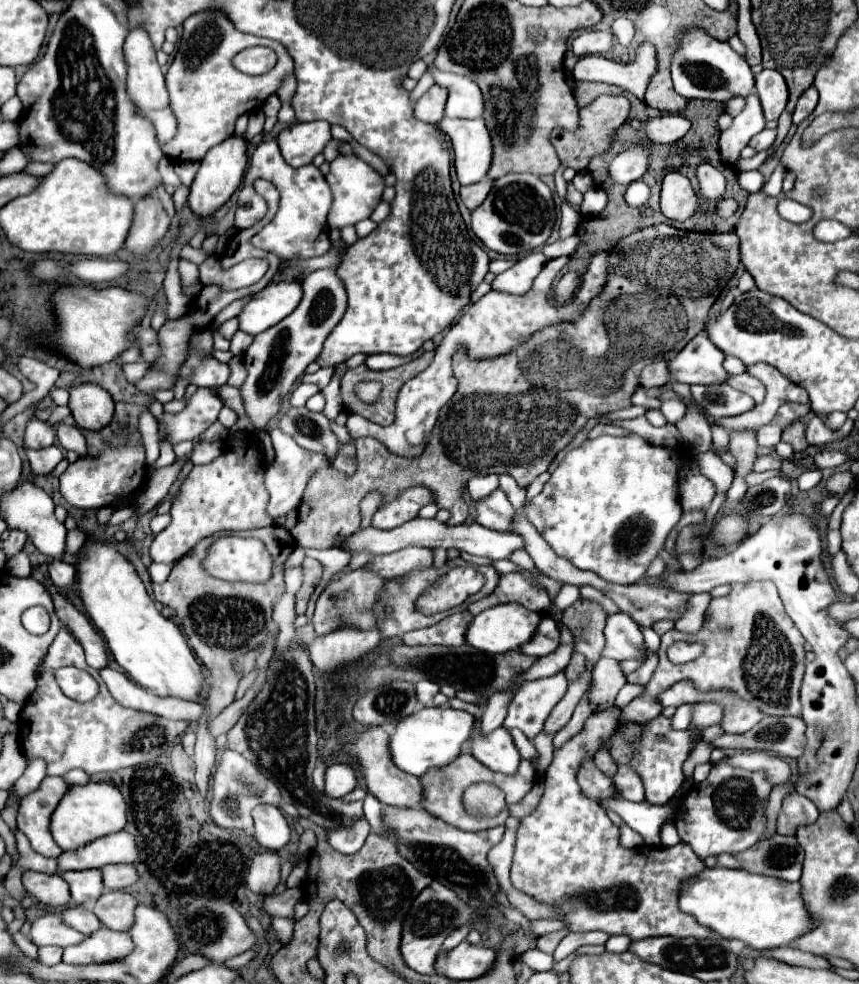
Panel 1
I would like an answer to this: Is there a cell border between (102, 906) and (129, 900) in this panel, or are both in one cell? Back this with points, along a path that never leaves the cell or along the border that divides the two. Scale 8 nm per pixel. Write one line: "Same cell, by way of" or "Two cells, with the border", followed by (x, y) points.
Same cell, by way of (116, 897)

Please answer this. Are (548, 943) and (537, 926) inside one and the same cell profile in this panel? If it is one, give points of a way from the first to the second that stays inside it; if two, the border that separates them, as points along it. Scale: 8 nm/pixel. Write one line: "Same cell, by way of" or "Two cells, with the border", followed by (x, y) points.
Two cells, with the border (538, 937), (545, 936), (553, 932), (560, 932), (566, 929)

